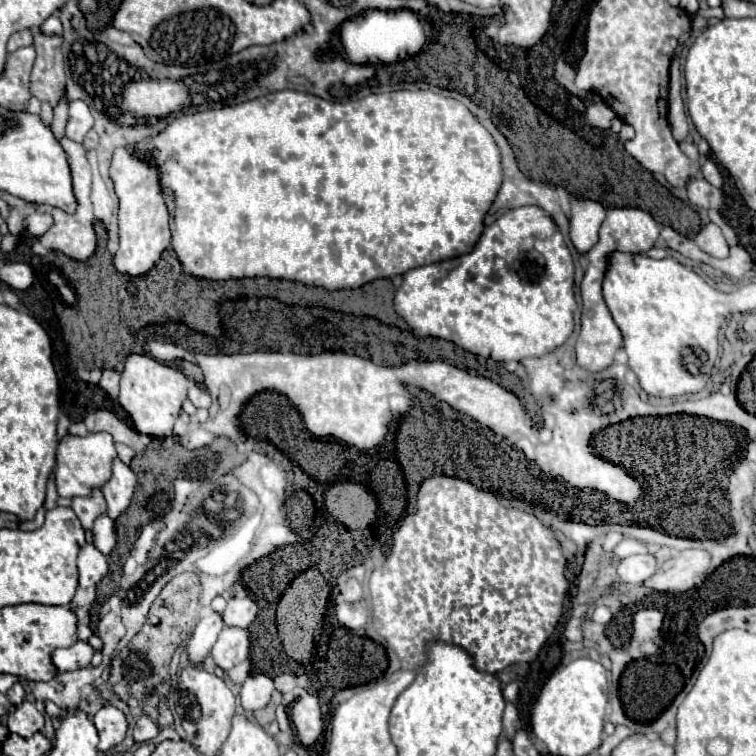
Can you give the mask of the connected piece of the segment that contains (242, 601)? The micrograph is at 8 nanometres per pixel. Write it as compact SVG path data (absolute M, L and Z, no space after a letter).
M235 595L227 601L227 607L223 611L225 625L235 627L249 627L259 613L257 603L249 595Z

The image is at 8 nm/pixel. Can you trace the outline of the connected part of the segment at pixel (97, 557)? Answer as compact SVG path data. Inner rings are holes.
M85 543L79 551L77 567L79 567L79 587L87 589L97 585L107 575L107 557L103 557L103 553L99 553L99 549L95 549L93 543Z

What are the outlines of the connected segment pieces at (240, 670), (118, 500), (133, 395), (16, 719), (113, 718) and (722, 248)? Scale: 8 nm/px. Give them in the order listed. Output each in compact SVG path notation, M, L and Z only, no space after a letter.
M245 659L243 663L239 663L237 667L233 667L229 673L227 673L227 677L229 677L229 681L237 687L237 685L241 685L243 681L245 681L245 677L249 675L249 659Z
M115 457L111 471L111 479L107 481L107 485L103 485L101 491L107 499L107 515L111 519L117 519L131 503L137 477L131 471L131 467L125 465L119 457Z
M131 353L125 359L125 369L121 373L121 391L117 401L121 407L131 415L133 425L139 433L151 437L169 437L173 435L173 423L181 411L181 405L187 395L187 377L149 355L135 355Z
M23 701L21 705L15 707L15 711L11 711L7 715L7 727L11 733L17 733L21 737L31 737L33 733L41 731L43 727L43 713L37 711L35 703L31 701Z
M107 705L95 713L95 727L99 731L99 751L109 751L119 745L127 733L127 719L123 711Z
M705 223L703 229L697 233L695 243L709 255L713 257L727 257L729 255L729 247L727 241L721 233L721 229L715 223Z

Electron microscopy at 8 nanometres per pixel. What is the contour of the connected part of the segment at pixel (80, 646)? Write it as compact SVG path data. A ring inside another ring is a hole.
M77 641L71 647L57 649L53 653L53 663L57 671L71 671L71 669L87 667L91 663L91 657L93 657L93 647L85 641Z

